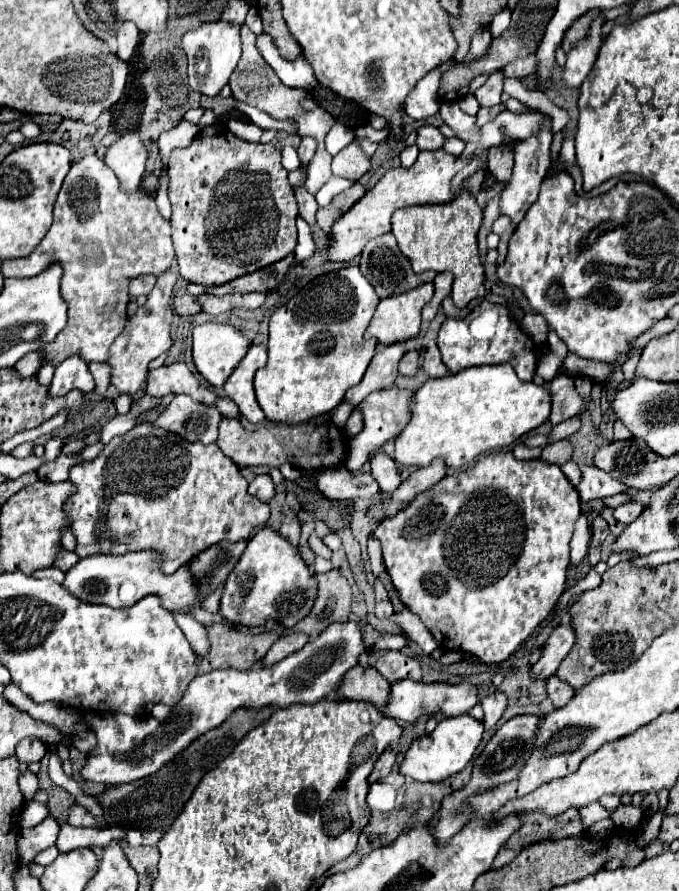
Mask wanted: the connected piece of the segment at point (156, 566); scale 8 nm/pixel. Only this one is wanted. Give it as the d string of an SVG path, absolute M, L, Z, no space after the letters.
M140 550L122 556L88 556L66 572L64 586L82 602L106 604L112 608L132 606L132 602L154 594L164 600L164 606L168 610L188 614L204 600L200 594L200 586L196 586L196 578L192 578L190 564L180 566L180 570L176 570L174 574L164 574L160 570L160 556L154 550Z

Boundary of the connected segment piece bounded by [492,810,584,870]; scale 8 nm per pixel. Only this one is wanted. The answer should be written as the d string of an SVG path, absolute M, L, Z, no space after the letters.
M540 810L536 814L524 814L522 828L506 842L498 852L492 868L502 868L516 858L516 854L528 848L532 842L542 840L560 840L560 838L578 838L584 834L584 824L580 820L580 810L566 810L560 818L544 818Z

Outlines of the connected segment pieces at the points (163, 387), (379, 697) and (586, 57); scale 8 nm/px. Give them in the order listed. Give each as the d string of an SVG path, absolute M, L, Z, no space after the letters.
M174 362L170 366L162 366L150 372L148 376L148 394L152 396L166 396L166 392L174 394L188 394L194 400L214 406L216 392L202 384L200 378L196 378L184 362Z
M354 666L348 670L336 688L336 694L346 700L364 700L372 702L376 708L382 708L390 696L390 682L378 674L374 666Z
M598 16L590 28L586 40L582 40L572 52L568 52L568 62L564 66L564 84L570 88L580 88L584 78L590 74L592 64L596 62L598 48L602 42L602 18Z

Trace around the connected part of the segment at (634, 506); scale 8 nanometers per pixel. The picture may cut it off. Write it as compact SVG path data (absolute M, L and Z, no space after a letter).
M628 502L628 504L622 504L622 506L618 506L618 508L614 510L614 518L616 518L616 522L620 522L620 524L632 524L632 522L642 514L642 510L644 510L642 504L638 504L638 502Z

